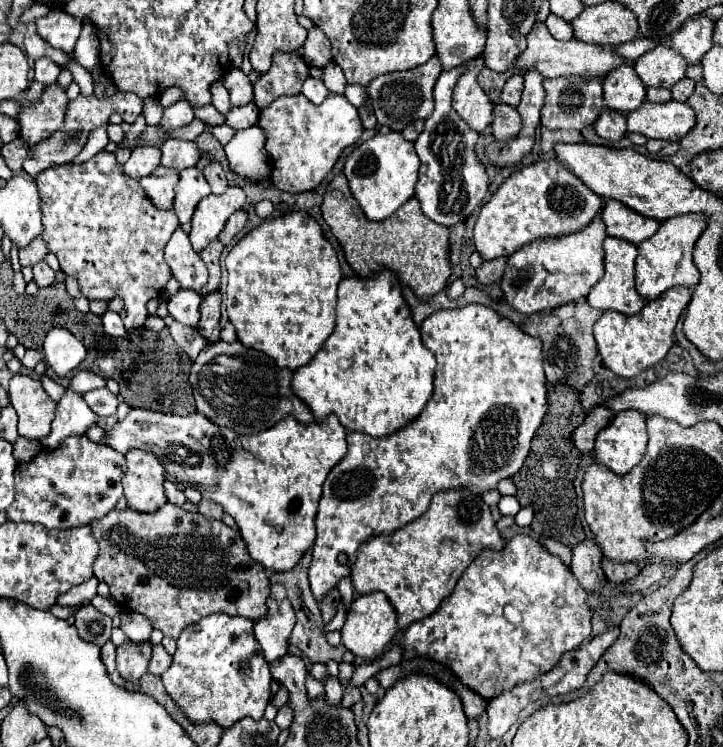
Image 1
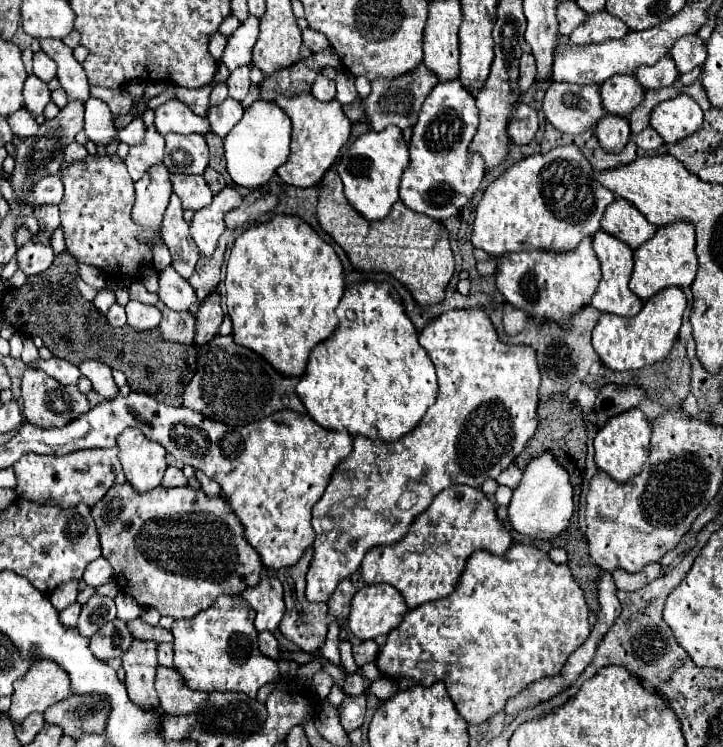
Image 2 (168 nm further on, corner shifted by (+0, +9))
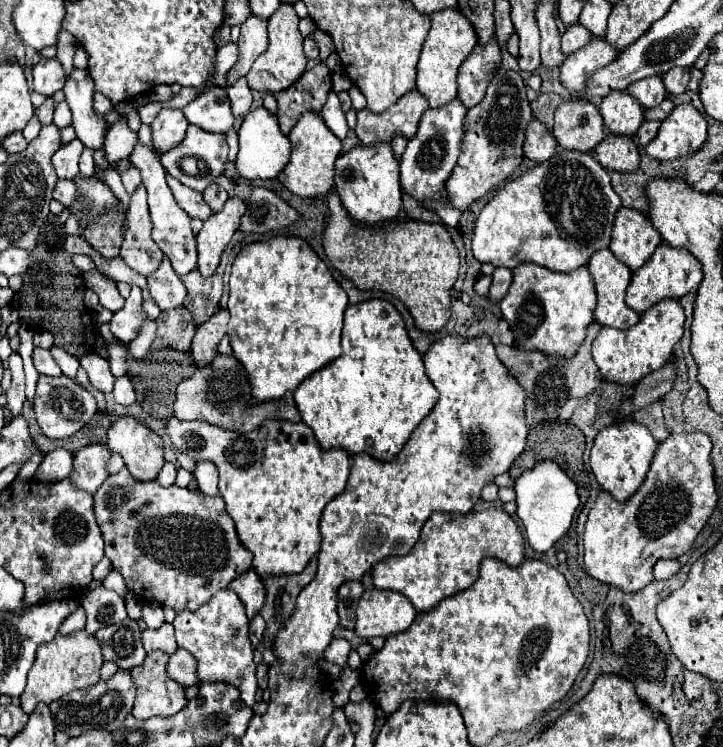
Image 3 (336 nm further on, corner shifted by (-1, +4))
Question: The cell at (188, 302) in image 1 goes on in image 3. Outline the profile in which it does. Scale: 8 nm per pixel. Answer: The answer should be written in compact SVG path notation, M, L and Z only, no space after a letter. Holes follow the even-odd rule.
M164 256L160 268L152 276L148 276L148 290L160 310L174 310L184 304L186 288L176 270L172 268L168 256Z

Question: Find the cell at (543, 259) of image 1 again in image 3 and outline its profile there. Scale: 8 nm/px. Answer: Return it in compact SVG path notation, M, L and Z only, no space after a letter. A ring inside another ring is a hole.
M524 262L518 264L512 274L512 284L500 302L500 308L516 336L514 344L520 350L540 350L550 356L574 356L586 336L588 324L594 320L596 308L596 290L588 266L564 274Z

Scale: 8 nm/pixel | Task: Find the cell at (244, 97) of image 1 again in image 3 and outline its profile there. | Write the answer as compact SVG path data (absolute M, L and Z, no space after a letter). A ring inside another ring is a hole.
M238 78L234 86L230 86L226 90L230 104L232 104L232 112L234 116L246 116L250 112L250 104L252 104L252 88L248 86L246 78Z

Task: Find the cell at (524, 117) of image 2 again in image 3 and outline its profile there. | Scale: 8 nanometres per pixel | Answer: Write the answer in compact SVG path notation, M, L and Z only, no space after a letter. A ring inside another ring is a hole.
M532 120L526 126L526 138L524 138L524 156L534 160L534 162L544 162L548 160L554 150L556 150L556 140L550 134L550 130L540 122L540 120Z

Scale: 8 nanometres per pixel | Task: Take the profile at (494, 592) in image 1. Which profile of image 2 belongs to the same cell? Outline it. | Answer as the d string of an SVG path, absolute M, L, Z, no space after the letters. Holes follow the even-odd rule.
M515 543L503 555L475 551L467 559L467 567L455 591L439 601L411 609L403 623L387 635L387 643L381 647L375 665L381 675L399 681L397 687L401 691L411 685L445 683L467 725L481 725L489 717L501 713L505 703L527 685L543 677L559 675L567 657L585 643L589 631L589 609L571 569L567 565L555 565L547 553L533 545Z

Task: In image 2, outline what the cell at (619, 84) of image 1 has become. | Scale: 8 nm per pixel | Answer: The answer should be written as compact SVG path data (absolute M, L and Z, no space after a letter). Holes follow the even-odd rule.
M615 75L601 85L603 107L611 115L627 117L643 101L643 87L633 75Z

